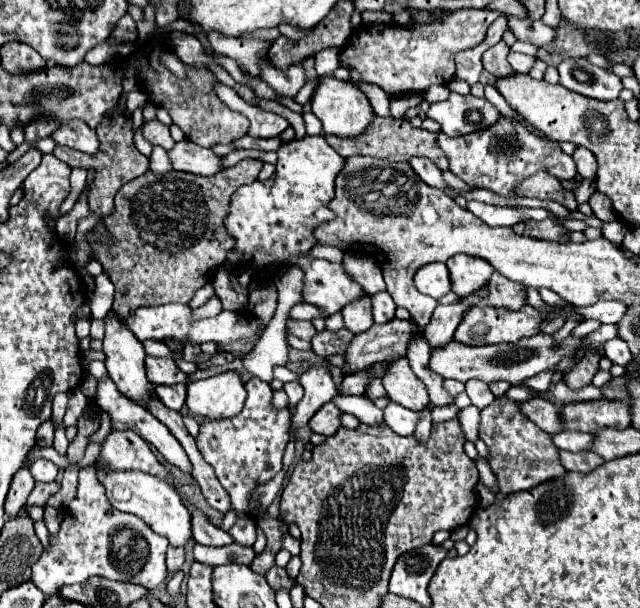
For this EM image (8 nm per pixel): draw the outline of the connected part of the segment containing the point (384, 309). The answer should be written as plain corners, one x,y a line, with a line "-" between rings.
380,292
372,296
372,314
376,324
390,322
394,318
394,310
396,310
396,304
392,296
388,296
388,292

